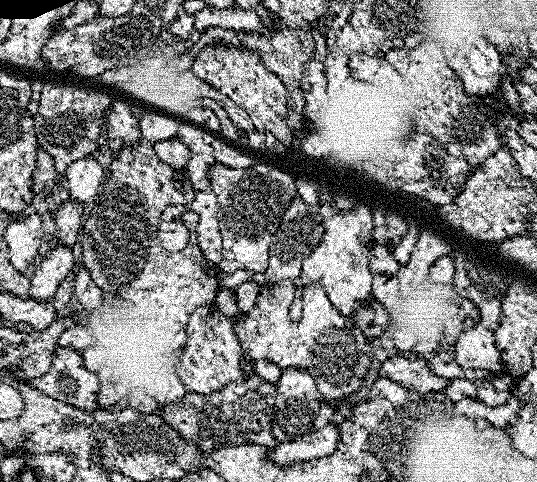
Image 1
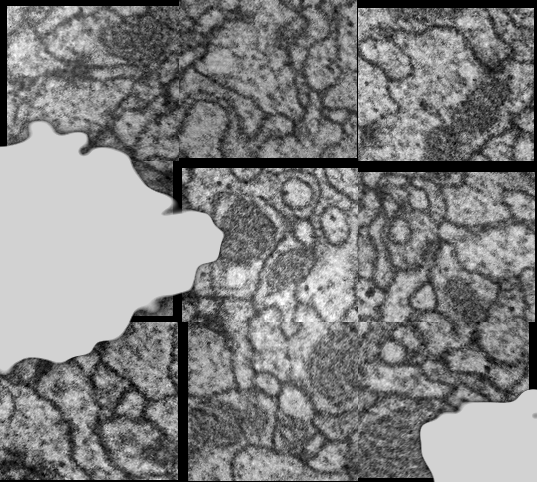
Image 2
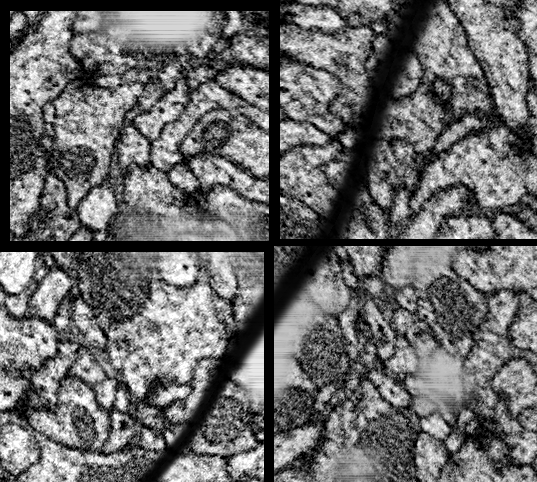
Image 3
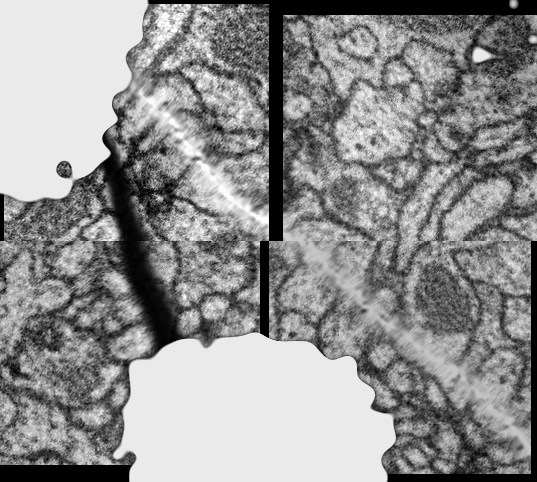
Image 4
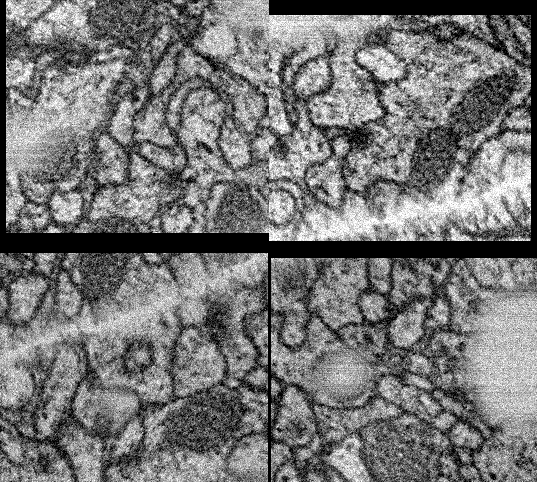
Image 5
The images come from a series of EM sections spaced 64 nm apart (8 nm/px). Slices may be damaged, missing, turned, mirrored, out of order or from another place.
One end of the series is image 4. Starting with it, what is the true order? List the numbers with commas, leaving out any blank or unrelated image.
4, 3, 1, 2, 5

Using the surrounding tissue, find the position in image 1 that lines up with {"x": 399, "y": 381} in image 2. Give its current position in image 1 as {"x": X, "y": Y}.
{"x": 414, "y": 370}

